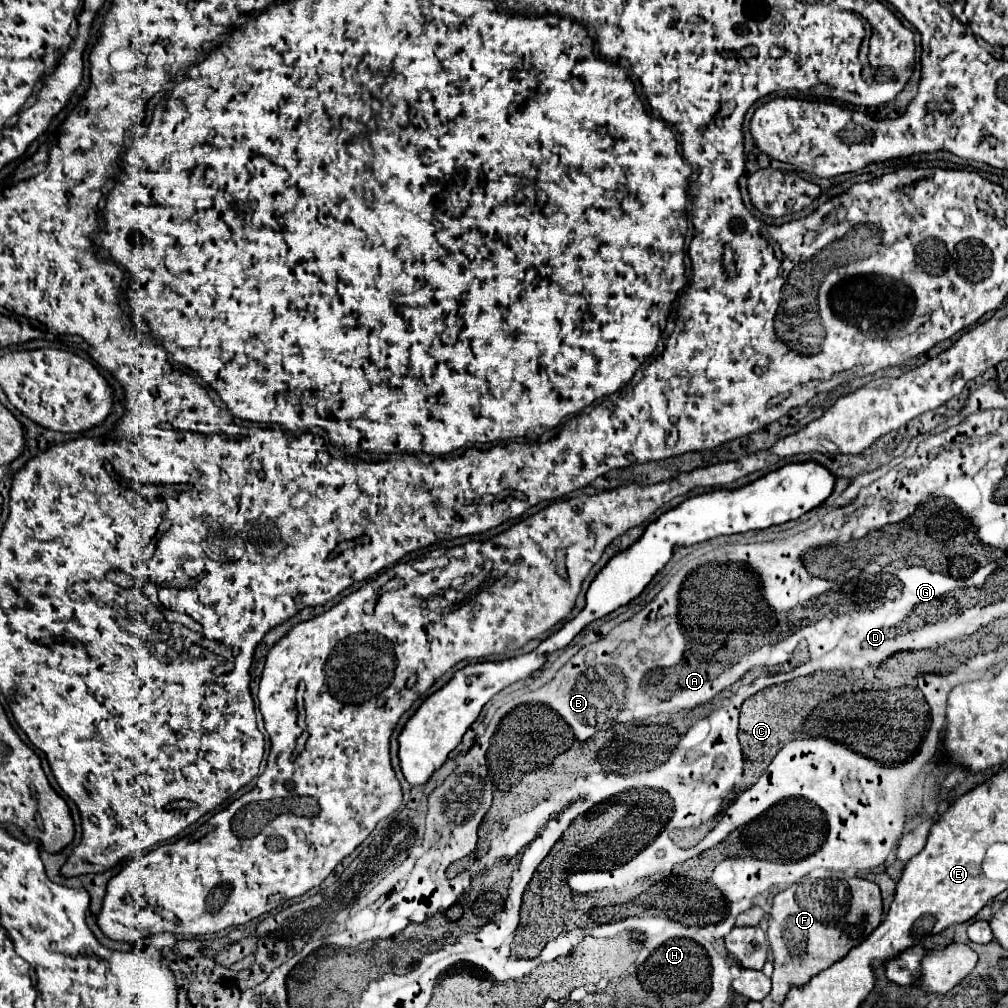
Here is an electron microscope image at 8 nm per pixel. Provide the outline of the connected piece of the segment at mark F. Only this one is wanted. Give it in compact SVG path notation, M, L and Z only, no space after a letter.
M835 872L827 878L817 878L815 882L801 882L793 884L787 890L779 892L773 898L771 908L771 920L767 930L767 940L773 952L773 988L771 988L771 1000L775 1004L783 1004L789 988L803 988L803 984L809 984L809 980L819 974L821 970L829 968L833 962L841 960L853 946L861 944L865 936L869 936L881 922L883 916L883 902L881 902L881 890L875 882L865 878L845 878L841 872Z

